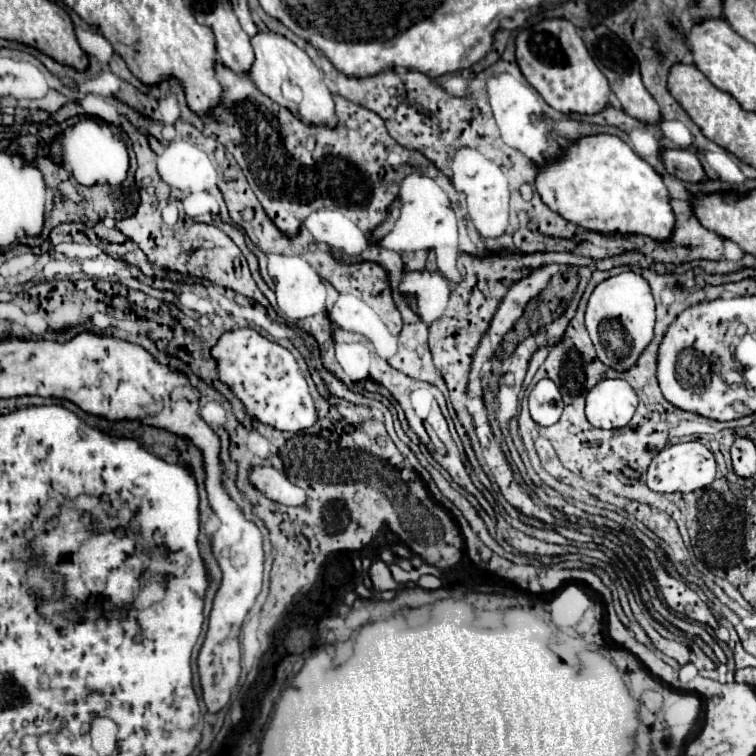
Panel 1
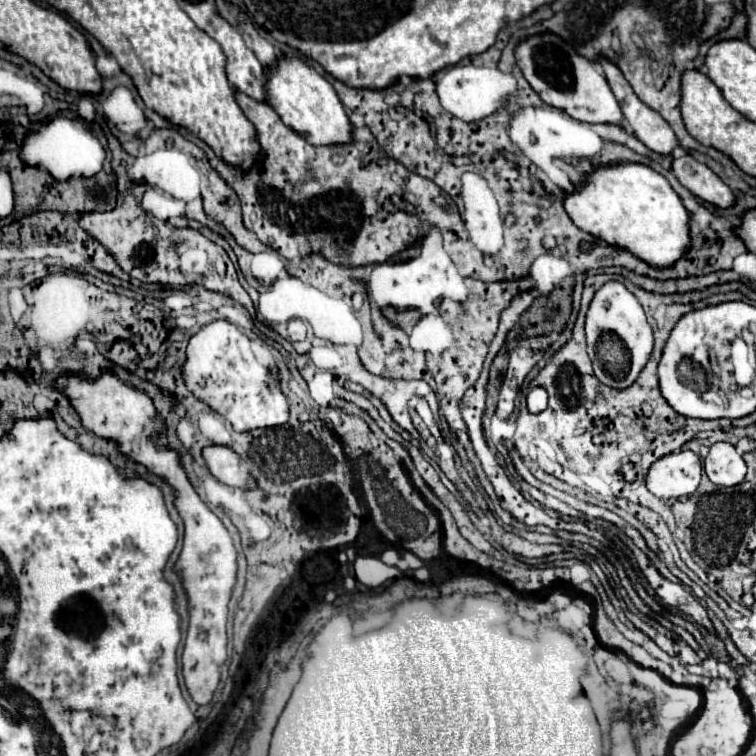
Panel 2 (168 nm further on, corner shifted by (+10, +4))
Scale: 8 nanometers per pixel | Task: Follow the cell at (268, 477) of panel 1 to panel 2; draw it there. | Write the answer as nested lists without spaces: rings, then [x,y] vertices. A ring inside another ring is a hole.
[[[208,445],[202,449],[202,459],[208,467],[208,471],[222,483],[236,487],[236,489],[250,489],[254,487],[254,479],[250,477],[250,473],[242,471],[238,467],[240,457],[224,447],[224,445]]]

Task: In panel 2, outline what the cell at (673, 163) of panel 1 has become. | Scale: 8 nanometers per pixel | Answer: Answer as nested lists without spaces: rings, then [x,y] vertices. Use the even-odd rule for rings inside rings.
[[[682,155],[674,159],[672,171],[678,177],[678,181],[690,189],[698,199],[712,203],[720,209],[726,209],[736,203],[734,191],[704,163],[696,161],[692,155]]]

